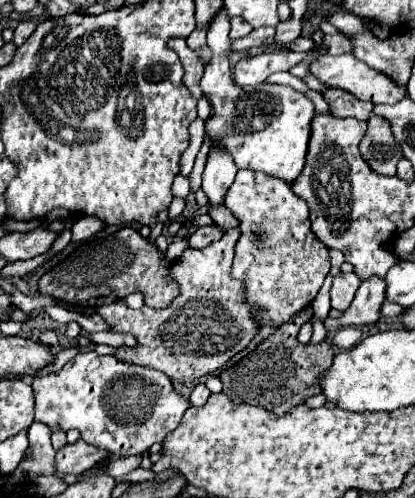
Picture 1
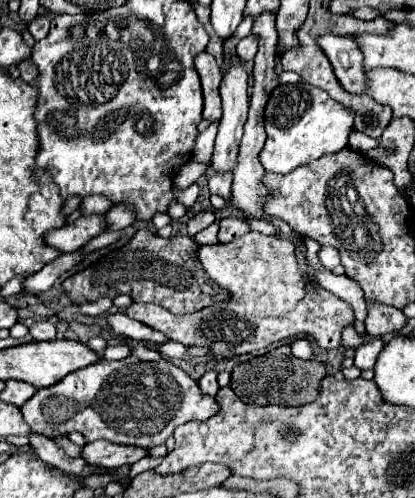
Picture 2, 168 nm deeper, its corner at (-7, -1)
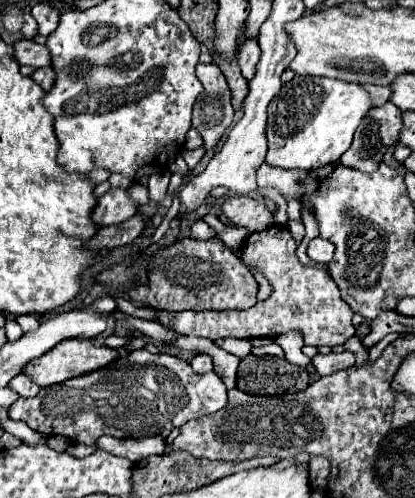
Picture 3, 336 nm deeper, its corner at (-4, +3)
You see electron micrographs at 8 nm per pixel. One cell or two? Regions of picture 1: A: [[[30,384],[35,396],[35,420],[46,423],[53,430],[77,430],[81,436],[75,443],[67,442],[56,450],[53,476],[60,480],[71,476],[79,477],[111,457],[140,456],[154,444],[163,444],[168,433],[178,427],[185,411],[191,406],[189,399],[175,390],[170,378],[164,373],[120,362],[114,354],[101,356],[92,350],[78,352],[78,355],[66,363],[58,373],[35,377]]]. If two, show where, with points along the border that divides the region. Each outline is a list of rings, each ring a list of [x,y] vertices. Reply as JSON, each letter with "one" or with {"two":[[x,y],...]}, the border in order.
{"A":{"two":[[81,438],[95,446],[104,448],[112,456]]}}

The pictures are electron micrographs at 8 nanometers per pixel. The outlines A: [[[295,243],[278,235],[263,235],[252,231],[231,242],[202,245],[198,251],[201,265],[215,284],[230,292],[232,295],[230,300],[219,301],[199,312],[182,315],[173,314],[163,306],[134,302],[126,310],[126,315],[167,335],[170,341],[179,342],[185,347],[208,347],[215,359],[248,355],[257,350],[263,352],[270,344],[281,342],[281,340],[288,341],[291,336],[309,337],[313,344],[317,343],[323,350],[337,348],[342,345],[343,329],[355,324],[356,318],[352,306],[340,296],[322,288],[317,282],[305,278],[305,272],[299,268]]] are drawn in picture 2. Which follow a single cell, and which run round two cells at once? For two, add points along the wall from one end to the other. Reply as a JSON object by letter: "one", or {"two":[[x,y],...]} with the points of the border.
{"A":"one"}

